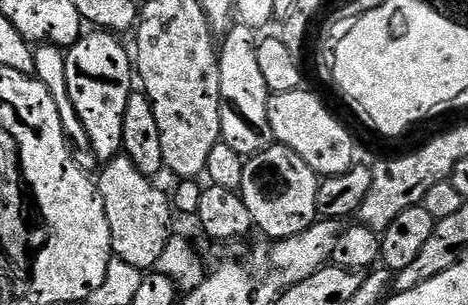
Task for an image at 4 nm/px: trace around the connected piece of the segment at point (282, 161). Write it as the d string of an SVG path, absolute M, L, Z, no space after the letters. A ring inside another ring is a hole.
M274 142L272 147L263 149L263 153L245 159L240 193L251 213L254 228L276 241L295 237L318 222L315 205L318 186L319 177L311 165L307 165L307 161L295 153L295 149L287 149L281 143Z

